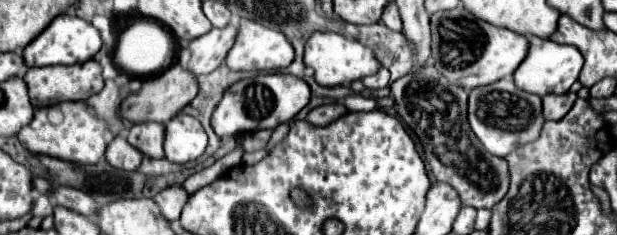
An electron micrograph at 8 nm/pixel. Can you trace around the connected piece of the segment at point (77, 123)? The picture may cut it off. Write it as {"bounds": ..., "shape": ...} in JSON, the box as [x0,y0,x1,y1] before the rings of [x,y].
{"bounds":[16,102,108,164],"shape":[[[66,102],[66,104],[58,104],[58,108],[64,114],[64,120],[60,124],[50,124],[48,108],[36,110],[32,122],[26,128],[22,128],[22,132],[18,132],[16,136],[20,144],[34,154],[46,154],[74,164],[96,164],[100,158],[104,158],[108,146],[104,142],[104,130],[108,130],[106,122],[92,116],[86,110],[84,102]]]}

